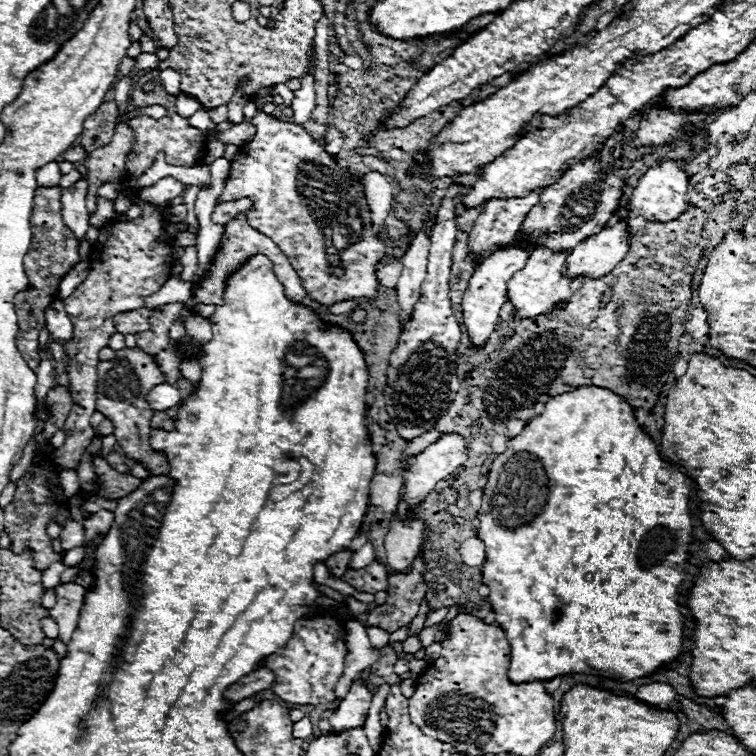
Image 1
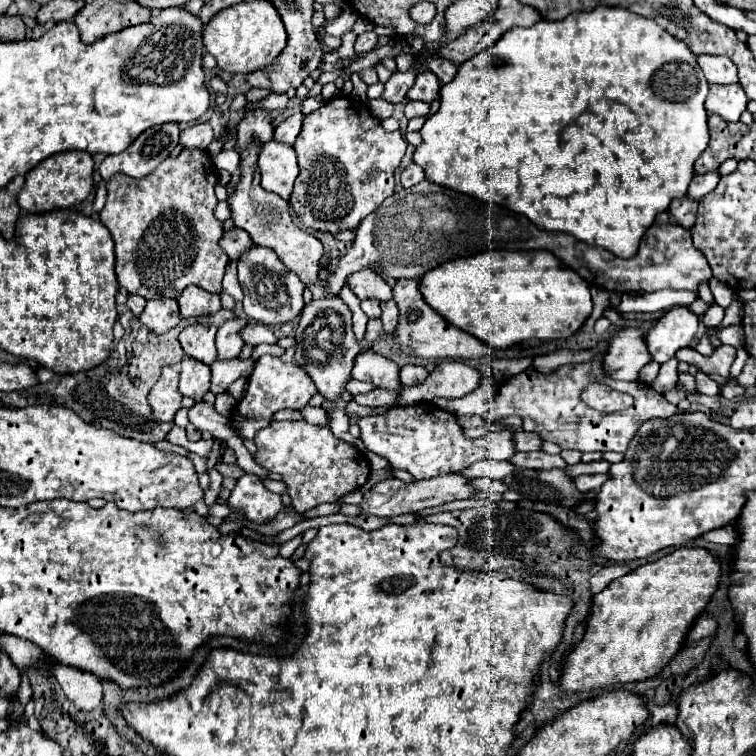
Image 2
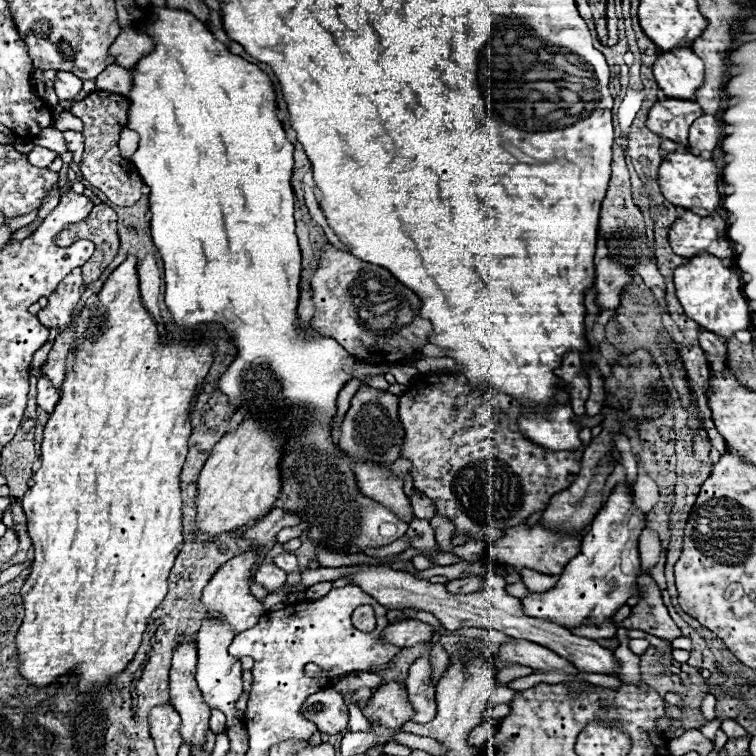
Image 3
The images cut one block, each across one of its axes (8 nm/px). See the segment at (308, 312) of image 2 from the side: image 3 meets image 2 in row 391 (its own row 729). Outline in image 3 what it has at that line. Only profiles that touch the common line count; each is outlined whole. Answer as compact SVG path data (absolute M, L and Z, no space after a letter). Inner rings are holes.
M320 690L302 704L302 716L316 724L322 734L338 734L348 724L348 706L334 690Z

